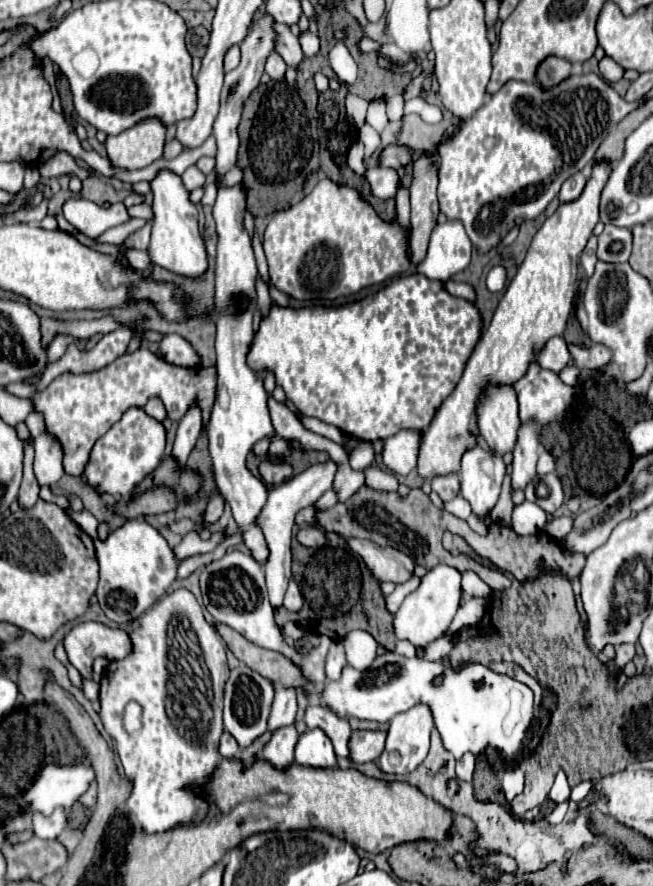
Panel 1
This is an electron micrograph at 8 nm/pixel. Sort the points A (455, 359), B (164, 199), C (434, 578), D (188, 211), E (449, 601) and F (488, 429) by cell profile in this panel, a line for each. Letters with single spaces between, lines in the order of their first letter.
A
B D
C E
F

